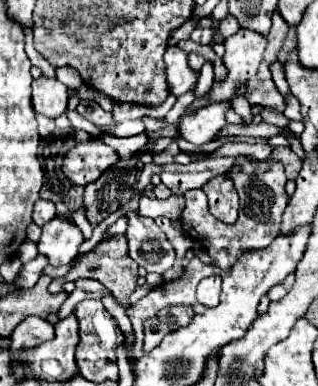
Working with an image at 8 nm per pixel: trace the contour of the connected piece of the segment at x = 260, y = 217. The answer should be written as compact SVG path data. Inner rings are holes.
M239 156L239 166L235 166L227 176L233 178L235 188L241 198L239 220L233 226L227 226L211 216L207 208L207 196L203 190L189 190L185 194L187 206L181 216L181 226L187 232L187 236L199 242L201 246L205 246L209 256L215 260L215 266L221 270L231 268L233 262L237 262L237 258L243 252L265 248L273 242L273 238L277 238L281 214L285 212L285 206L289 200L285 192L287 178L285 178L283 166L275 160L263 160L255 164L255 162L249 162L245 156Z

